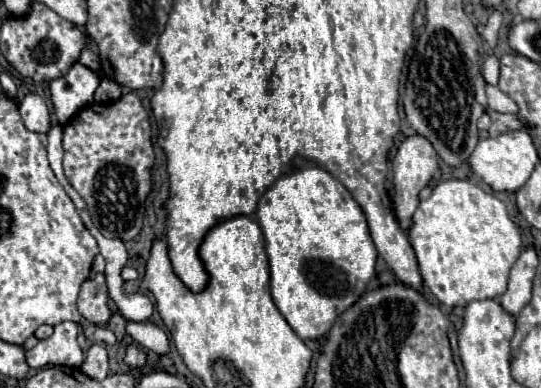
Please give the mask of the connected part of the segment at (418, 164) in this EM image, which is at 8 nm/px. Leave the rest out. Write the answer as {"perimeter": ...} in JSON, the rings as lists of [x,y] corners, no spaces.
{"perimeter":[[[411,135],[405,137],[405,141],[399,145],[397,155],[393,159],[393,183],[395,183],[395,195],[393,195],[393,207],[395,207],[395,215],[397,221],[403,229],[407,229],[411,225],[411,213],[417,209],[419,203],[419,191],[431,181],[431,177],[435,175],[439,167],[439,155],[435,153],[433,145],[421,137],[421,135]]]}

